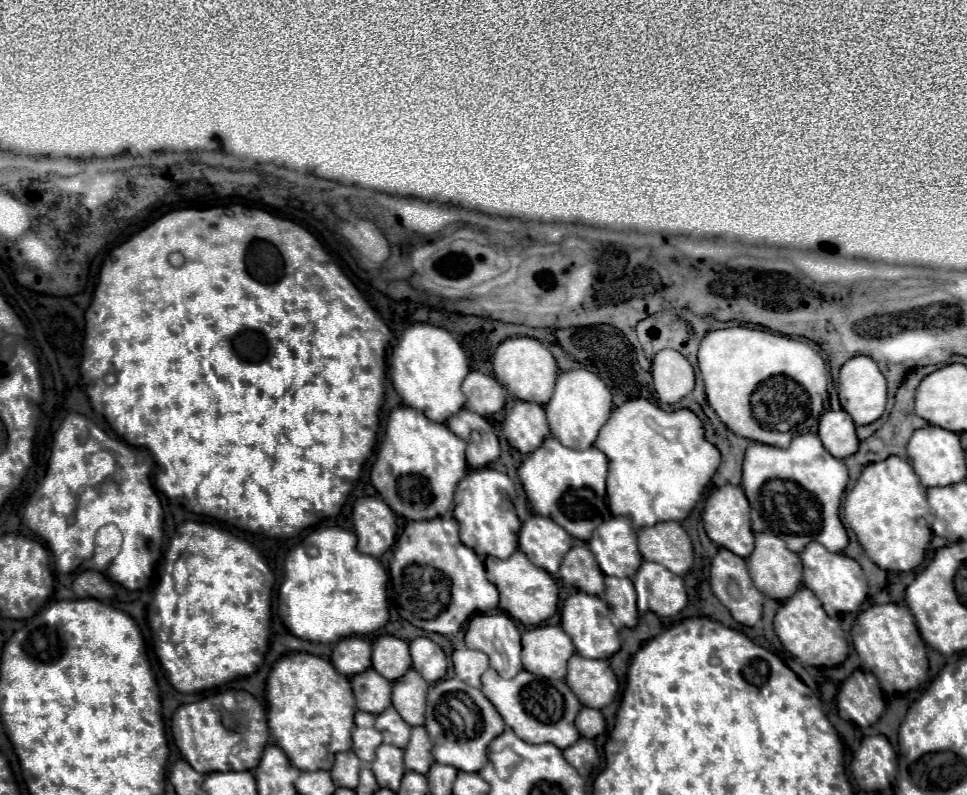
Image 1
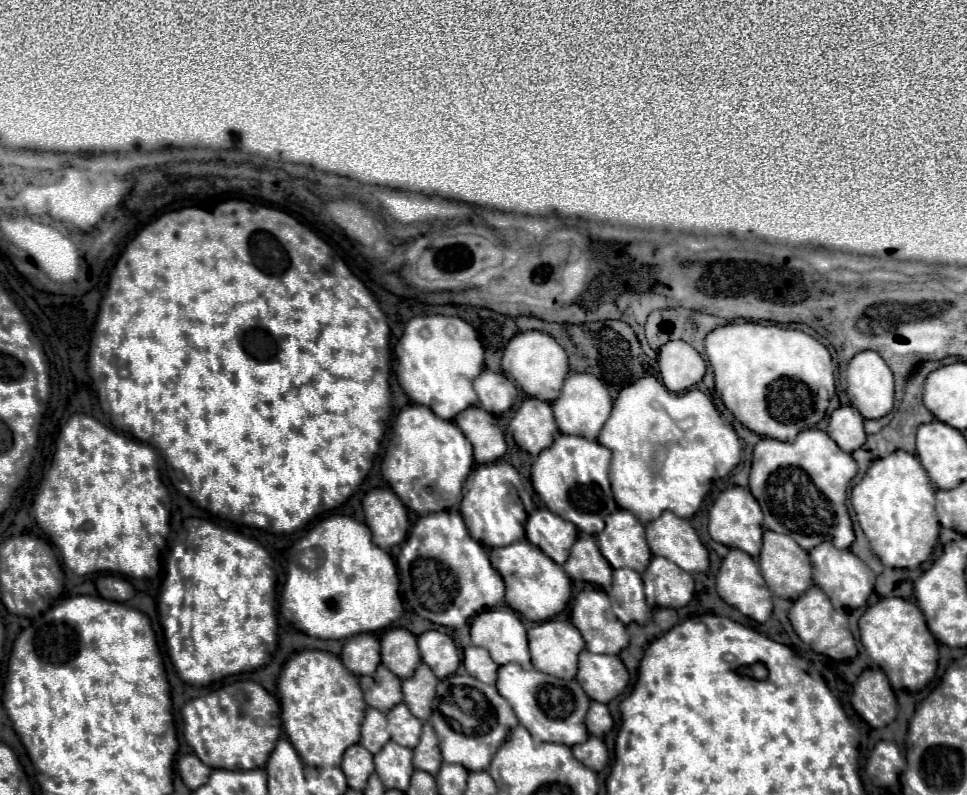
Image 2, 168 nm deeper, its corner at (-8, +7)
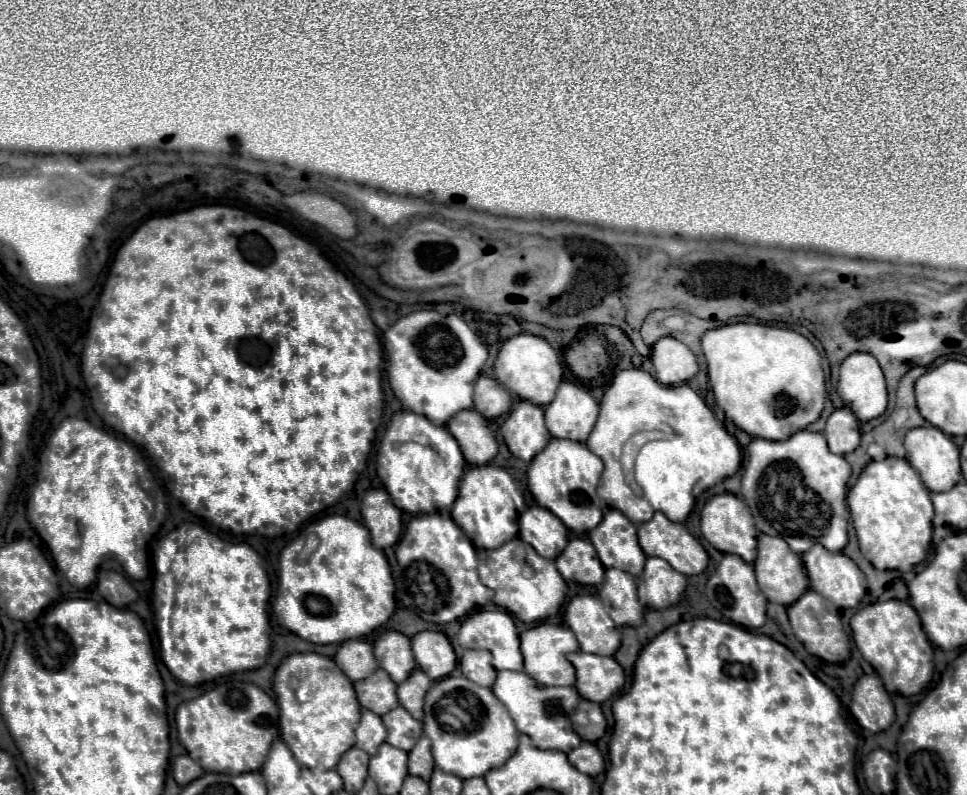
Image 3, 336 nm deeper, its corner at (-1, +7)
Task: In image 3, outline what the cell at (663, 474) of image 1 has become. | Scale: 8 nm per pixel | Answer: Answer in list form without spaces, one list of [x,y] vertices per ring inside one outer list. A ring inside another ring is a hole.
[[[640,368],[620,371],[607,387],[597,424],[587,438],[587,448],[605,464],[599,496],[611,508],[617,508],[629,516],[633,524],[649,520],[655,512],[663,512],[673,522],[683,522],[703,490],[733,476],[741,466],[741,450],[737,440],[727,434],[693,388],[687,384],[663,386]],[[645,432],[661,432],[665,438],[641,442],[635,464],[635,480],[641,486],[641,494],[635,494],[625,482],[619,458],[623,444]]]

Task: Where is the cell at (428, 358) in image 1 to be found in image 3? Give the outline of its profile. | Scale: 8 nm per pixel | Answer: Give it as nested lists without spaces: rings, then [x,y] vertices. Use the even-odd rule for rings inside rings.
[[[433,310],[413,312],[383,334],[383,346],[389,358],[387,378],[403,408],[429,416],[435,424],[447,424],[453,412],[473,408],[473,380],[489,352],[461,316],[441,316]]]

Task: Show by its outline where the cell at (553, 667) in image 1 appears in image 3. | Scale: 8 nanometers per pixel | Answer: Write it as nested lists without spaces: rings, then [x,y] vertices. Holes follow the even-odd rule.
[[[537,624],[533,628],[527,628],[521,632],[521,654],[525,658],[525,672],[529,676],[533,676],[539,684],[545,686],[573,686],[575,680],[575,672],[573,672],[573,664],[569,664],[567,654],[579,650],[579,644],[573,636],[573,632],[569,632],[567,626],[563,624]]]

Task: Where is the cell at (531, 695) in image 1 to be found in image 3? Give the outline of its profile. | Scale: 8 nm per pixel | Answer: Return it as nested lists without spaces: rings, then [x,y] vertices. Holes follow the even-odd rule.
[[[501,670],[497,672],[497,680],[491,686],[493,694],[505,704],[519,732],[527,734],[537,748],[553,748],[561,752],[569,752],[581,744],[581,738],[571,726],[571,712],[575,710],[579,696],[573,686],[541,686],[535,678],[525,672]]]

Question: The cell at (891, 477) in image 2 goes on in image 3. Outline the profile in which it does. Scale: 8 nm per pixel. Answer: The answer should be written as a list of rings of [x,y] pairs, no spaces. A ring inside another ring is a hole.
[[[885,458],[881,462],[869,462],[861,476],[857,478],[855,486],[847,494],[847,506],[851,512],[853,526],[857,530],[859,546],[863,556],[877,568],[877,570],[901,570],[909,572],[915,564],[923,562],[927,556],[927,548],[931,544],[931,518],[933,518],[933,504],[929,490],[921,482],[917,470],[905,458]]]

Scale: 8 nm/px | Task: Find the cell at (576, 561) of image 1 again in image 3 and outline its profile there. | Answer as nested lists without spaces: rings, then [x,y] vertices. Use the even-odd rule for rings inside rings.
[[[569,540],[565,552],[555,560],[555,566],[565,580],[575,580],[585,586],[603,584],[605,568],[601,560],[597,560],[597,552],[589,540]]]

